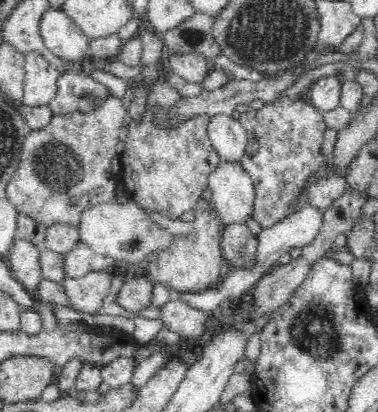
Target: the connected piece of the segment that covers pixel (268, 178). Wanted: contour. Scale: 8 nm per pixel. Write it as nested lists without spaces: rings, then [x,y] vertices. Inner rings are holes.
[[[300,95],[299,98],[276,97],[274,102],[266,103],[259,110],[248,108],[241,116],[247,141],[240,162],[251,176],[255,188],[250,217],[263,229],[298,210],[293,208],[293,202],[299,195],[299,188],[325,157],[320,147],[328,126],[322,115],[323,112]]]

